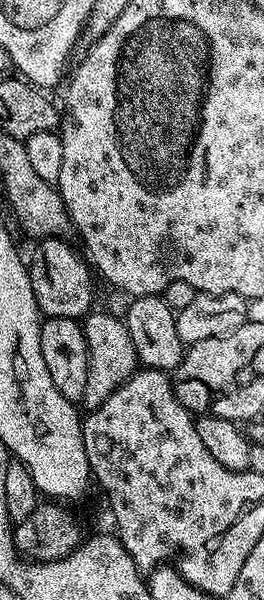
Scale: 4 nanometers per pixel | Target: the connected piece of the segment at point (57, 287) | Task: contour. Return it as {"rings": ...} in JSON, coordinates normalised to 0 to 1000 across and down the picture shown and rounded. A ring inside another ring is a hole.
{"rings":[[[186,395],[148,400],[133,407],[140,412],[121,418],[121,433],[110,430],[98,443],[155,527],[186,532],[303,535],[356,512],[356,505],[348,505],[348,458],[356,465],[356,452],[337,433],[299,417],[288,420],[254,405],[258,402],[242,395]]]}

